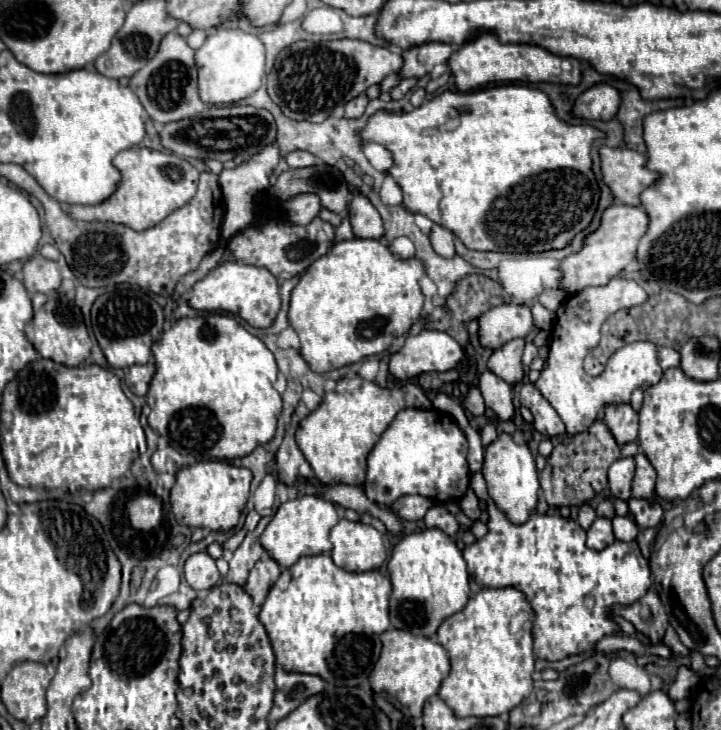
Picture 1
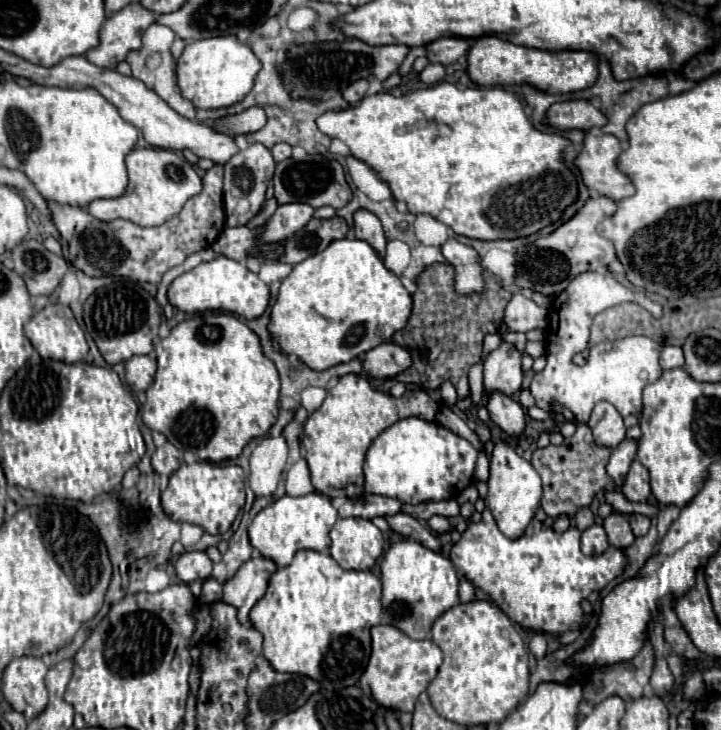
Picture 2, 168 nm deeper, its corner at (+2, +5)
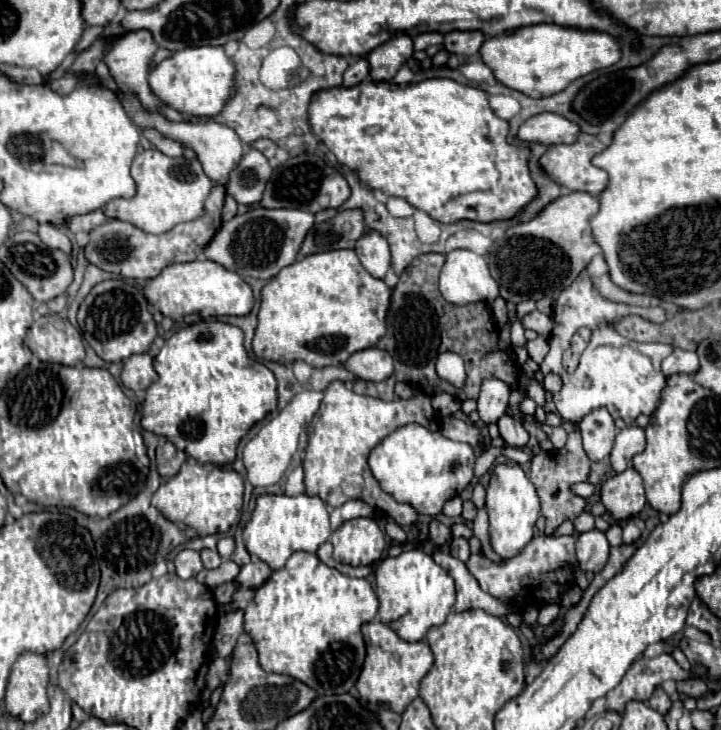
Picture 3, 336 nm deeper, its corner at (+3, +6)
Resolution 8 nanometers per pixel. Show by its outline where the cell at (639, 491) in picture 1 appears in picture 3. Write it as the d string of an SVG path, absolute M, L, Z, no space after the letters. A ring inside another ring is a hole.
M635 468L611 476L599 490L601 502L615 520L635 516L645 506L643 480Z

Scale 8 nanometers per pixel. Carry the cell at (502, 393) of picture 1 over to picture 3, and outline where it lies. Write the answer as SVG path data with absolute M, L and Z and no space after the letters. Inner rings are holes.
M503 414L499 420L497 420L497 426L499 426L499 434L501 438L509 444L509 446L519 446L523 448L529 440L529 434L527 430L523 428L523 422L519 418L513 418L509 414Z

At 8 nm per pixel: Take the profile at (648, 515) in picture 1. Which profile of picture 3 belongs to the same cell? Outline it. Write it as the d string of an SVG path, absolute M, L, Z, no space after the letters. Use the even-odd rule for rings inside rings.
M631 516L631 518L623 524L623 542L625 542L625 544L635 542L635 540L641 536L643 530L645 530L645 522L643 522L639 516Z

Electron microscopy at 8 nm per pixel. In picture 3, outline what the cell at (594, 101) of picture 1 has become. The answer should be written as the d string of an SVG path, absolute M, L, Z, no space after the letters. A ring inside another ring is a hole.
M541 112L531 116L521 128L519 138L525 142L541 142L541 144L573 144L579 136L581 128L577 122L567 120L561 114Z

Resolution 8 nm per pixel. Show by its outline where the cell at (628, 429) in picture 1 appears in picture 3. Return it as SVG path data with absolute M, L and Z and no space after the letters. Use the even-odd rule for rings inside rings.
M597 408L589 412L581 424L579 430L583 434L583 448L591 460L605 460L611 452L613 438L617 434L613 416L605 408Z

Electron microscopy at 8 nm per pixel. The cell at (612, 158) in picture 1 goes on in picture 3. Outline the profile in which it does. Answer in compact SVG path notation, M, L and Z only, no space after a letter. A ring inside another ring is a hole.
M579 134L577 142L573 144L557 144L551 146L543 158L541 158L541 166L549 172L549 176L563 188L563 192L589 192L593 196L599 196L601 190L605 190L605 186L609 184L609 174L597 166L593 166L593 156L603 152L607 146L591 134Z

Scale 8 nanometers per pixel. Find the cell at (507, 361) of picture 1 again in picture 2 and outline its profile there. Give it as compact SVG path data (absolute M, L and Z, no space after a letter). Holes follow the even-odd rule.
M506 341L494 349L484 361L484 393L514 395L522 389L522 355Z

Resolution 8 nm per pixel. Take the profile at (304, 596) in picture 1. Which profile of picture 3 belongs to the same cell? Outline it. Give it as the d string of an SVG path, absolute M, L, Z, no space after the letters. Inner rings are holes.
M295 552L283 568L275 570L271 578L257 588L253 602L245 608L245 632L253 638L263 670L293 676L307 686L317 688L315 692L323 696L355 692L355 682L365 660L361 626L375 620L377 608L379 600L367 578L345 576L337 568L323 564L317 554Z

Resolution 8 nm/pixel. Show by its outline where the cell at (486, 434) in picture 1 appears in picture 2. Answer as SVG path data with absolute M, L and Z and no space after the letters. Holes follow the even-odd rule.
M484 449L479 451L478 459L476 462L474 478L480 481L487 481L489 478L489 465L490 461Z

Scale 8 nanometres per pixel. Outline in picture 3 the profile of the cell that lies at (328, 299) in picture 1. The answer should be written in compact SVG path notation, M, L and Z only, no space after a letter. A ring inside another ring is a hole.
M329 250L305 256L283 268L263 288L259 326L253 338L253 352L259 360L295 362L303 360L313 368L343 364L353 352L373 348L385 334L385 314L389 312L389 294L393 290L379 278L373 278L359 262L355 250Z

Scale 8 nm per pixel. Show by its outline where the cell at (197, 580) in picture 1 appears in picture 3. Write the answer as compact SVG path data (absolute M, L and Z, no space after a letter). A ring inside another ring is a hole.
M181 550L177 556L175 556L175 572L179 578L187 580L187 578L193 578L197 576L201 570L203 570L203 562L201 562L201 556L199 552L195 550Z

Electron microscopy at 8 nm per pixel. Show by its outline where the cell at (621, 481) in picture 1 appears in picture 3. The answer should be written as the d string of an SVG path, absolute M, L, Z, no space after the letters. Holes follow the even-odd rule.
M631 426L631 428L621 430L621 432L615 436L615 446L613 446L611 456L609 456L611 468L613 468L617 474L623 472L623 470L631 464L631 458L633 458L635 454L639 454L643 448L645 448L643 428Z

